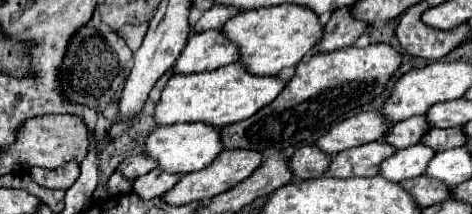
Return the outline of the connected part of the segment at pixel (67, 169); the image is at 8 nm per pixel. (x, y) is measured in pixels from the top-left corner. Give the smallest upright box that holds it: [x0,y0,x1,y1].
[31,163,79,189]

